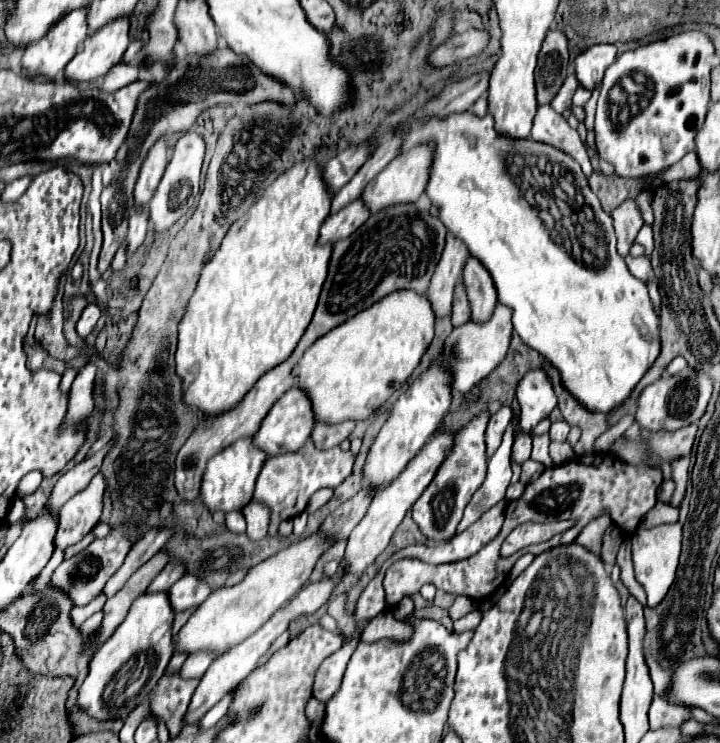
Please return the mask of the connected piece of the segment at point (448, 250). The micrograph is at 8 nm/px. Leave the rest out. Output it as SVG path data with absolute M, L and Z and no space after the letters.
M448 234L442 260L436 266L436 272L432 276L432 282L430 282L430 288L426 294L436 318L440 318L440 320L450 316L454 284L462 274L462 266L466 262L466 258L468 258L468 250L466 250L464 242L454 238L452 234Z

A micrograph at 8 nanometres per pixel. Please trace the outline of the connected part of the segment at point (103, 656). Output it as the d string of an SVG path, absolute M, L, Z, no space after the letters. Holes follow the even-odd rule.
M164 592L142 594L110 640L92 654L90 672L78 690L78 708L100 722L116 718L124 720L158 684L168 666L168 660L172 658L172 620L174 612ZM140 658L146 658L148 666L140 666Z

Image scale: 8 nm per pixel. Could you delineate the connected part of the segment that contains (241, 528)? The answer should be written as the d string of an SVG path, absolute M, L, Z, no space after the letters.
M240 512L226 514L226 526L228 526L230 532L236 532L236 534L246 532L246 522L244 522L244 518L240 518Z

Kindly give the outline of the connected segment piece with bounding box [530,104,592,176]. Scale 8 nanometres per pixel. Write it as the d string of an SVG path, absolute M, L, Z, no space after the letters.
M550 104L538 106L530 136L538 142L546 142L546 144L552 144L552 146L564 150L566 154L570 154L574 160L580 162L586 176L592 176L590 156L586 152L586 146L584 146L580 134L574 128L570 128L566 118L556 114Z

